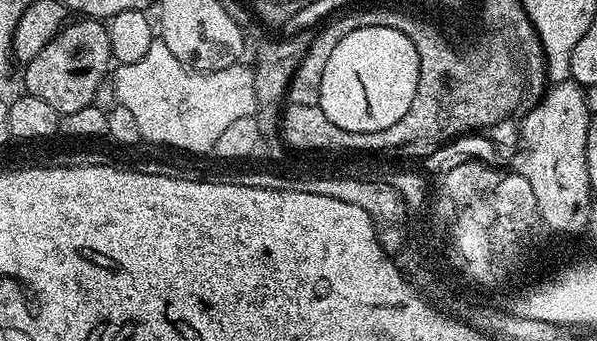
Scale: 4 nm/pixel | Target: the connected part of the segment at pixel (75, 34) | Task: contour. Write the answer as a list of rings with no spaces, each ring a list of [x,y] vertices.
[[[83,17],[81,20],[74,21],[63,26],[61,32],[51,42],[44,44],[44,48],[40,48],[37,56],[24,66],[24,70],[26,70],[25,93],[40,96],[40,100],[46,101],[59,116],[68,112],[80,112],[80,108],[94,105],[96,88],[100,88],[100,84],[107,81],[112,70],[107,27],[101,21],[93,18]]]

